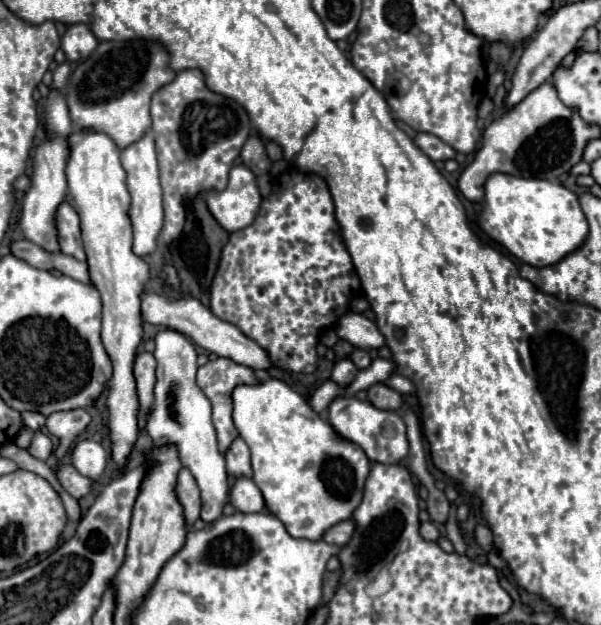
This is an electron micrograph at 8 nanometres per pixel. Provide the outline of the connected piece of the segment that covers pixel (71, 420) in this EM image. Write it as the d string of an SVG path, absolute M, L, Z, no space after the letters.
M65 411L47 417L47 429L57 439L71 443L89 425L89 415L85 411Z

